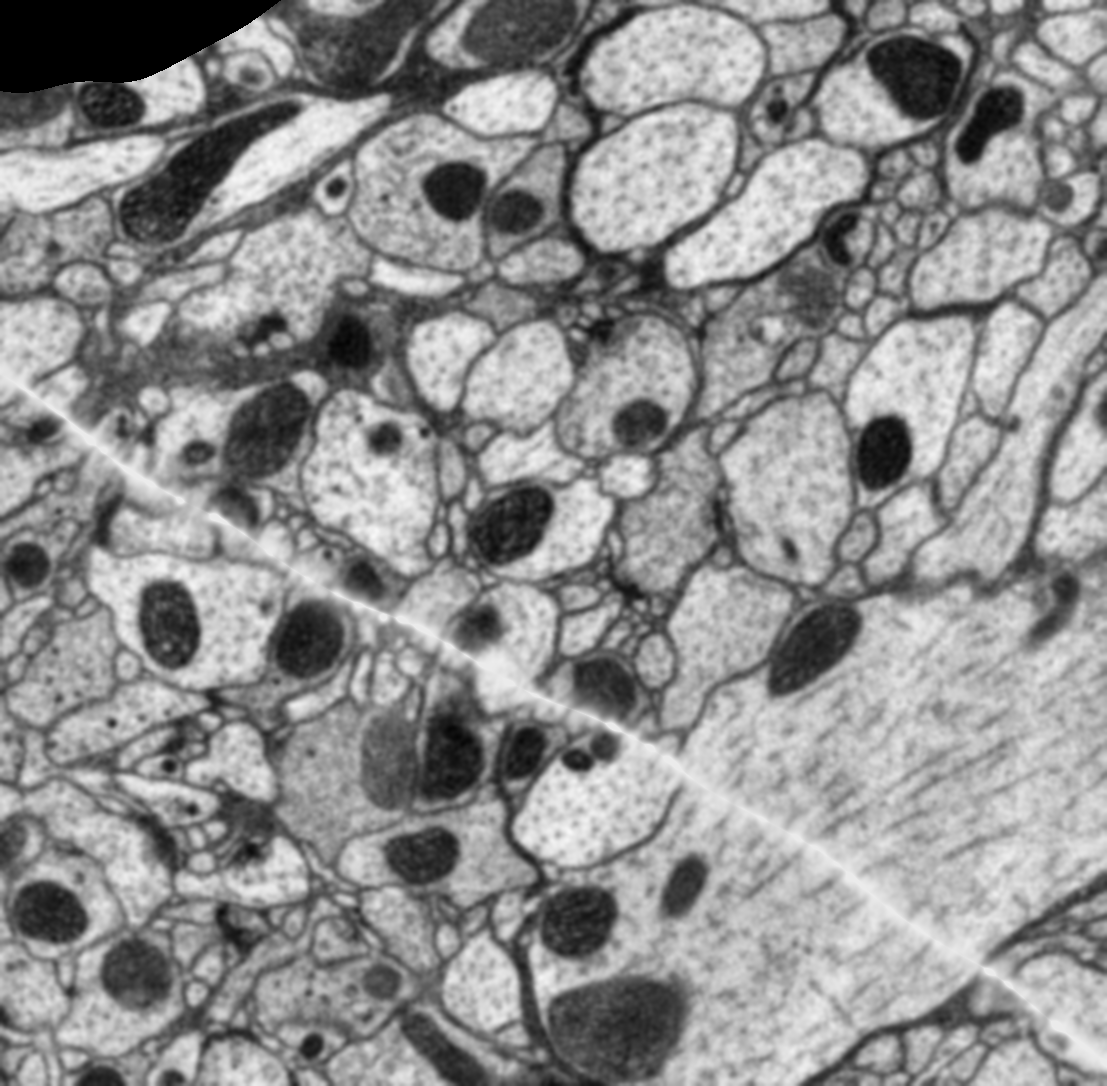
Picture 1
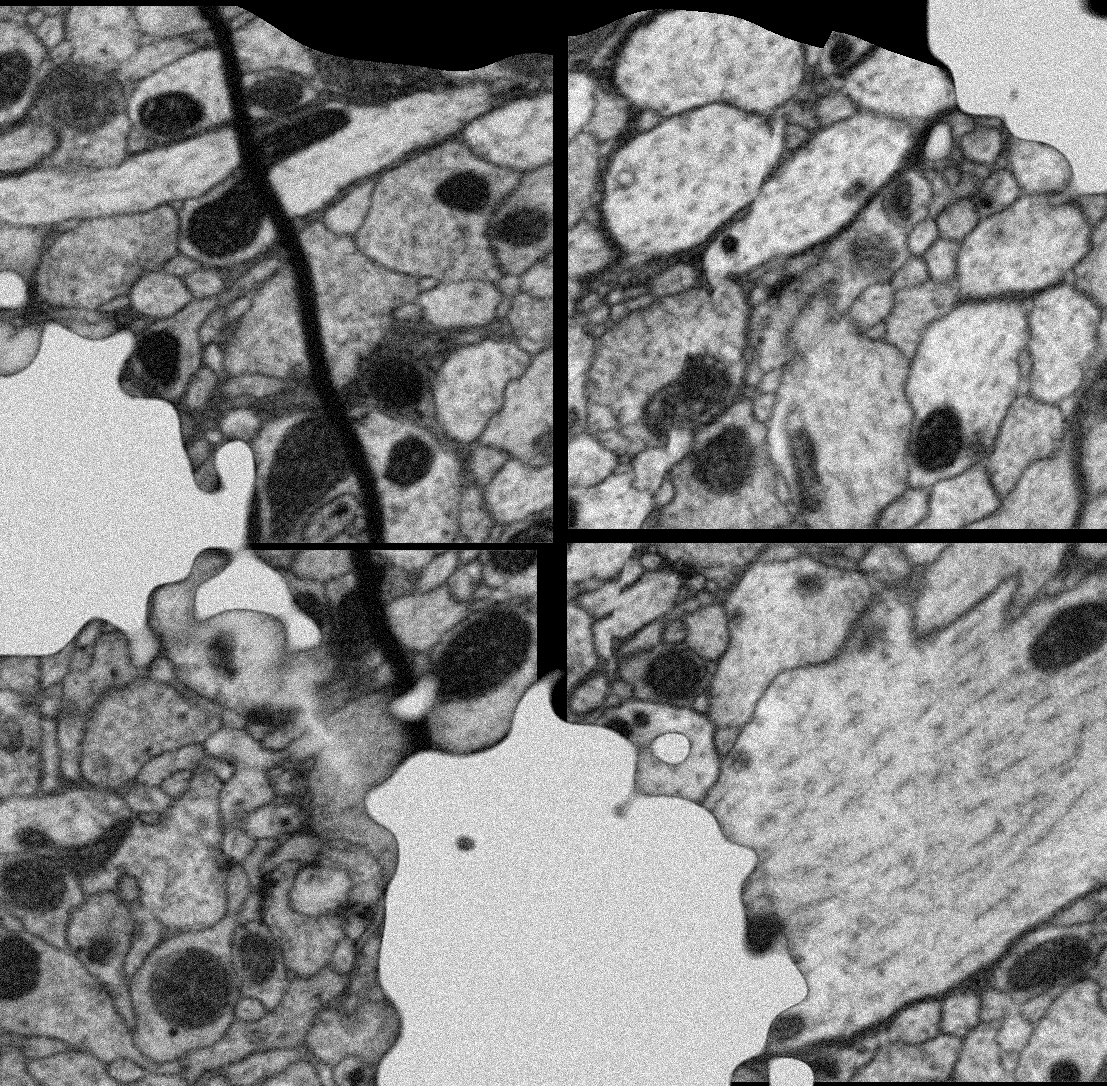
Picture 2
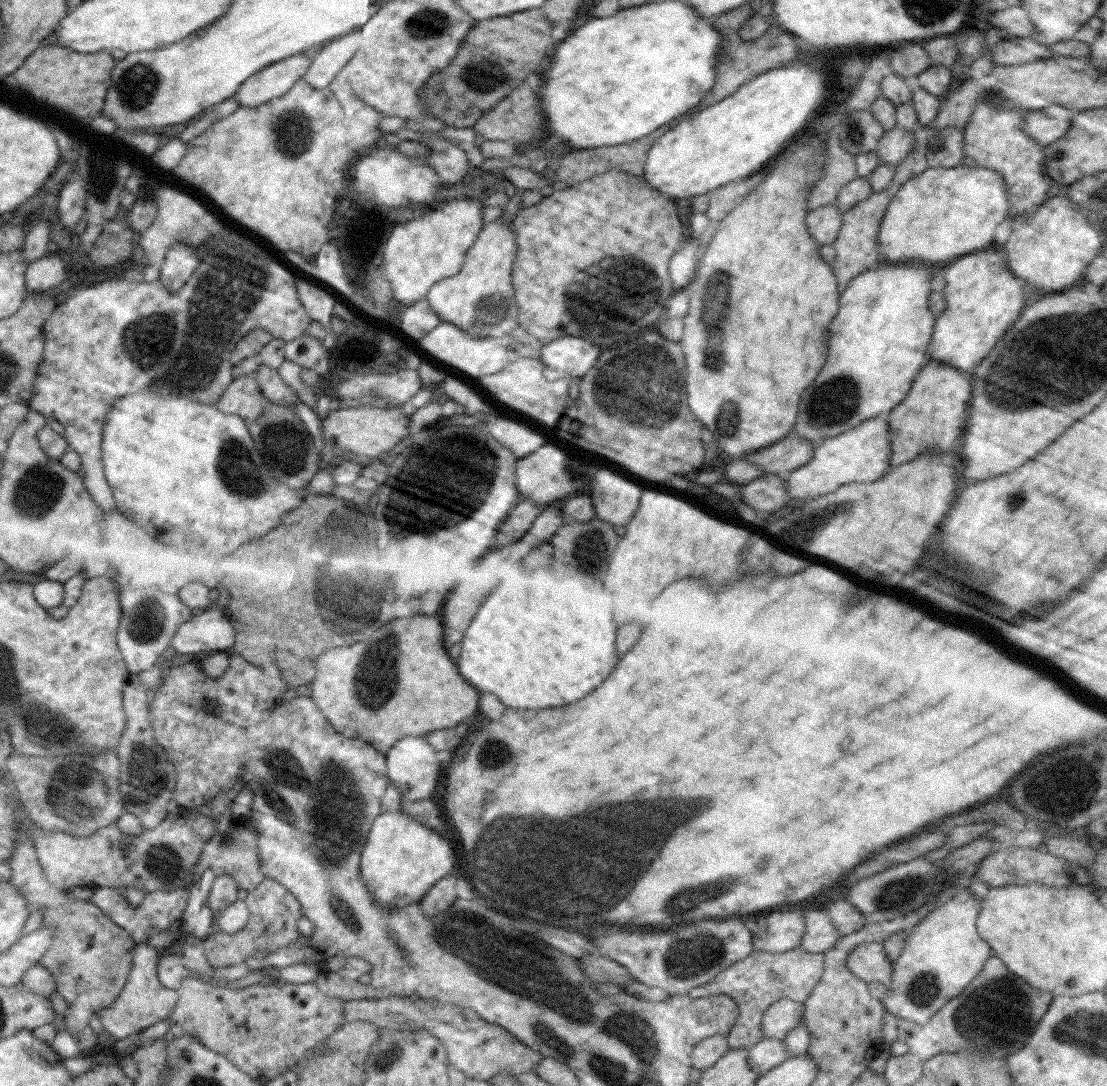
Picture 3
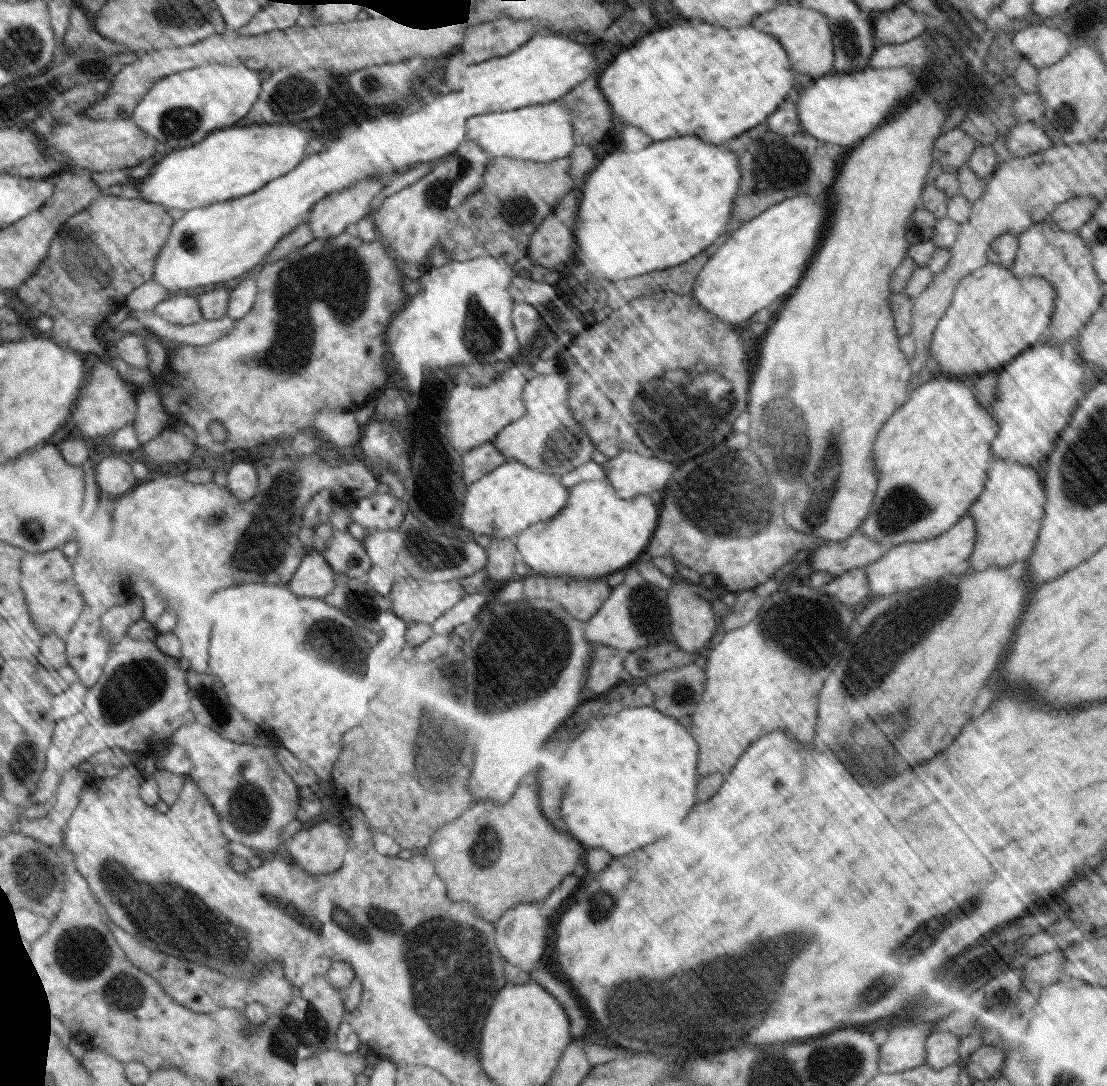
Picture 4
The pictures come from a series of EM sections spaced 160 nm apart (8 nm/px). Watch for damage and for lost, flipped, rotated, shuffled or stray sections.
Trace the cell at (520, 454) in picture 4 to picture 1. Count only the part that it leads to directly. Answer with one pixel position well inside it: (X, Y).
(516, 386)

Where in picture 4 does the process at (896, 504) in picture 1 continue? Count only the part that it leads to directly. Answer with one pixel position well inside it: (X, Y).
(904, 568)

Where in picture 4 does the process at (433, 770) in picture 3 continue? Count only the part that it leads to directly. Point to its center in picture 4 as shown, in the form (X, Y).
(520, 935)

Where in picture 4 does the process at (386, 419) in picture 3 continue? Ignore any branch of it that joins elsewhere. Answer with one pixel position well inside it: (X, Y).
(419, 602)

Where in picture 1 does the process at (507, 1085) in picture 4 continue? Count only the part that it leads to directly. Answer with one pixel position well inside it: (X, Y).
(482, 988)

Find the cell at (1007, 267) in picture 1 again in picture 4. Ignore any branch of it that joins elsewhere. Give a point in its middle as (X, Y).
(993, 317)

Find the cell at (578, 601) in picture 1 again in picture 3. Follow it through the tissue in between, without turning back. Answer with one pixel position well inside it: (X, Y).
(523, 437)

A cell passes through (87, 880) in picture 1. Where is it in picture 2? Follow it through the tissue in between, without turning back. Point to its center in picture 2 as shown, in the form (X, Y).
(101, 930)

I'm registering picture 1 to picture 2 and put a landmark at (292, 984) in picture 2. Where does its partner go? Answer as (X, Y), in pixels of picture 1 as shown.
(240, 970)

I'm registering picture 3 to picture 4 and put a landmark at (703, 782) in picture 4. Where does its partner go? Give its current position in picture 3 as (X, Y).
(609, 651)

